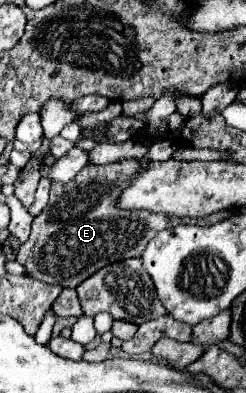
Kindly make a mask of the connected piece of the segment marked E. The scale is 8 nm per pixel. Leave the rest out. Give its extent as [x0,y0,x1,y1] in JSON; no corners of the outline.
[16,159,178,287]

